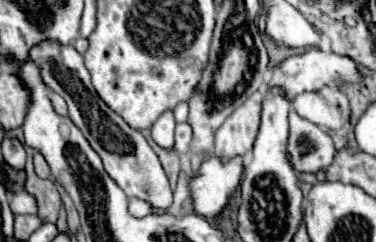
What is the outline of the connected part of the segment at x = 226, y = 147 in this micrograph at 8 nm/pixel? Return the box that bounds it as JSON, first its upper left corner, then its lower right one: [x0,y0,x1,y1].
[215,91,261,161]

